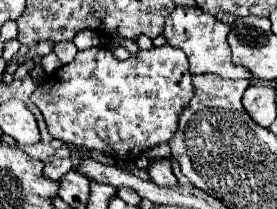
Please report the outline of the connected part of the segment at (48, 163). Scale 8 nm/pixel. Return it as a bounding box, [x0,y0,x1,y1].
[43,156,73,180]

